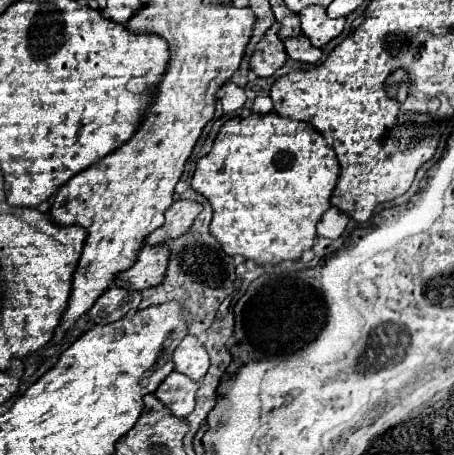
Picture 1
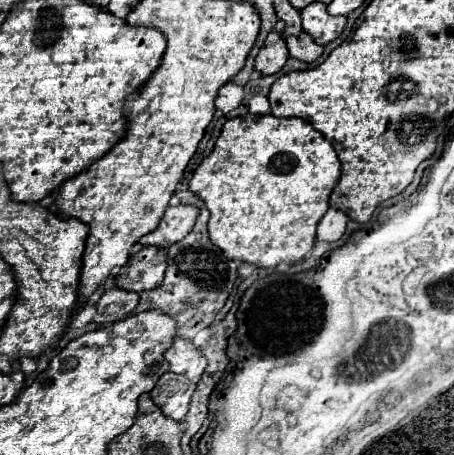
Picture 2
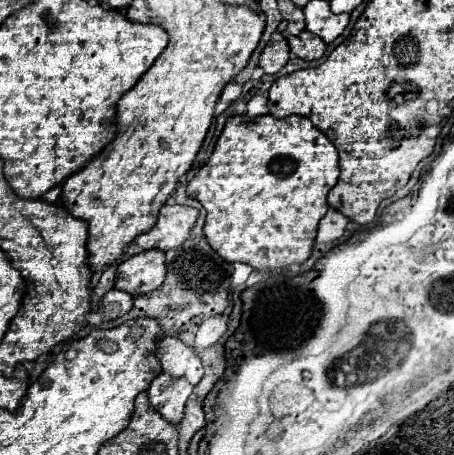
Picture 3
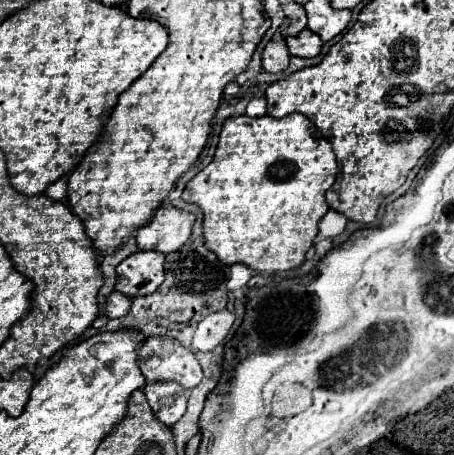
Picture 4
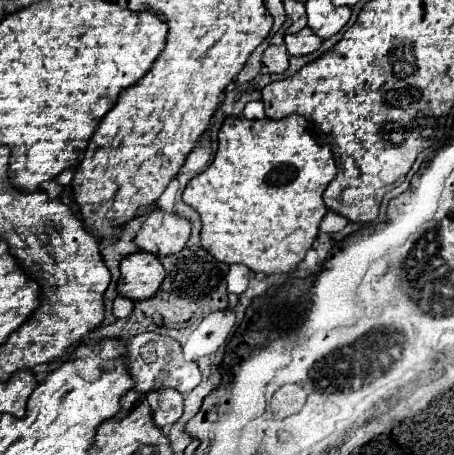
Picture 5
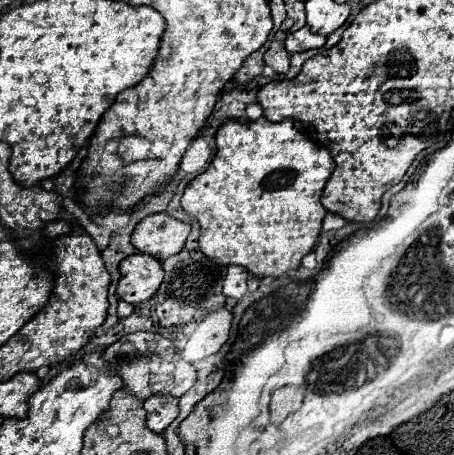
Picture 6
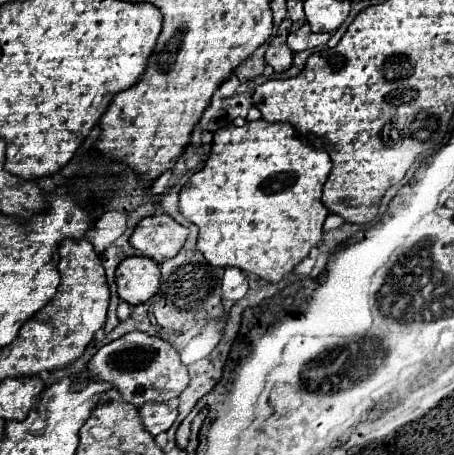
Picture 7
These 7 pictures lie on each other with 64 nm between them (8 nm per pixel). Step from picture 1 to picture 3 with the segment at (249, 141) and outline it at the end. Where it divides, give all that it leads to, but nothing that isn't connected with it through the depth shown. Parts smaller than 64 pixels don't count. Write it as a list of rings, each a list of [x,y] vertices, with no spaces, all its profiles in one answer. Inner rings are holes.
[[[270,114],[266,116],[258,116],[258,118],[248,118],[248,116],[232,116],[226,120],[226,126],[216,142],[216,148],[212,152],[212,156],[208,158],[208,162],[196,172],[196,176],[188,182],[188,194],[192,198],[196,198],[208,212],[206,216],[206,226],[204,226],[204,234],[208,238],[208,244],[228,262],[244,262],[244,264],[250,264],[252,268],[256,270],[272,270],[272,268],[286,268],[294,262],[302,264],[308,260],[310,252],[312,252],[312,246],[314,246],[314,240],[316,240],[316,228],[318,228],[318,222],[320,218],[326,214],[328,210],[328,202],[326,202],[326,196],[330,192],[330,188],[338,182],[338,152],[334,148],[334,144],[318,130],[312,126],[310,120],[302,118],[302,116],[288,116],[288,118],[274,118]]]

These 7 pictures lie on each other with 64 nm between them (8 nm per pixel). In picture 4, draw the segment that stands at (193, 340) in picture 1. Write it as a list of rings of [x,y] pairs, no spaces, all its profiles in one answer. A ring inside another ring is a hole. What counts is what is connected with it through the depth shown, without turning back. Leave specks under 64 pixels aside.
[[[148,338],[138,350],[138,358],[146,382],[150,384],[156,380],[176,380],[190,390],[202,380],[202,368],[196,356],[174,338]]]

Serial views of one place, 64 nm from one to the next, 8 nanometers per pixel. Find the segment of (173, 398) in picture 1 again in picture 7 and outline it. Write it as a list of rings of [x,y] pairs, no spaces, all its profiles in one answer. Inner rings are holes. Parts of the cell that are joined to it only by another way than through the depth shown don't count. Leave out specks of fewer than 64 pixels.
[[[150,402],[150,404],[144,404],[140,408],[144,428],[152,436],[158,436],[160,432],[166,432],[174,424],[176,414],[178,414],[178,410],[168,406],[166,402]]]

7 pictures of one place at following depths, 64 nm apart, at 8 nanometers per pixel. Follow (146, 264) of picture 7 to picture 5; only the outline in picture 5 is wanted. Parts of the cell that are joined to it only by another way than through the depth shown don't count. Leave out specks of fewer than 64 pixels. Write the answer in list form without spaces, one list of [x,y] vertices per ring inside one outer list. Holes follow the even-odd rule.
[[[136,252],[120,262],[118,294],[132,302],[152,298],[164,280],[160,258],[150,252]]]

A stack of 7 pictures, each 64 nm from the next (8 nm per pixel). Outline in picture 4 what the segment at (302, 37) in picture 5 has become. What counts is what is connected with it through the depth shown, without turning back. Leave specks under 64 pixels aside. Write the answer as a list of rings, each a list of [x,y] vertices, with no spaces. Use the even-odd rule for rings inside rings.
[[[308,28],[302,30],[298,36],[288,36],[286,38],[286,44],[288,44],[290,54],[292,56],[300,56],[300,58],[314,58],[322,50],[320,36],[316,36]]]

